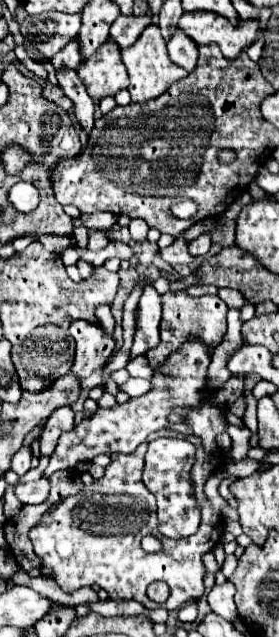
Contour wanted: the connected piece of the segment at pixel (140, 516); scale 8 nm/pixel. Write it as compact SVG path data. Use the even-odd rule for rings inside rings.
M183 436L189 442L197 446L197 460L193 466L193 482L197 500L203 506L203 520L199 526L199 532L183 538L183 540L169 540L159 534L157 528L157 506L153 500L153 494L145 488L141 480L143 472L143 456L145 446L139 448L133 454L113 454L111 466L105 468L105 476L101 480L95 480L91 486L85 486L75 496L75 508L69 508L67 502L61 502L59 506L51 506L47 514L43 514L41 522L31 528L29 538L35 546L35 554L43 558L43 566L53 568L55 582L65 592L75 592L81 586L99 586L107 590L111 600L135 600L143 604L145 608L157 608L159 604L151 602L145 594L147 586L155 580L163 580L171 588L171 596L165 604L161 604L165 610L177 610L189 600L197 600L203 596L203 574L205 566L201 562L201 556L205 552L211 552L213 546L223 536L223 520L215 512L203 492L205 482L209 476L219 468L223 462L221 452L205 452L201 446L201 440L197 436ZM143 536L157 536L163 542L163 550L157 554L147 554L141 548Z

